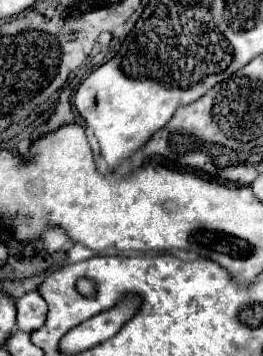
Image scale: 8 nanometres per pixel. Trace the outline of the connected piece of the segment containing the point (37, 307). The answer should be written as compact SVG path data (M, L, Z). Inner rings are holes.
M27 292L17 300L17 326L23 332L33 332L43 326L47 304L37 292Z

